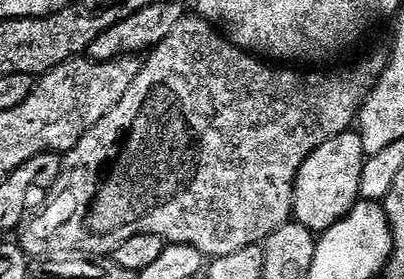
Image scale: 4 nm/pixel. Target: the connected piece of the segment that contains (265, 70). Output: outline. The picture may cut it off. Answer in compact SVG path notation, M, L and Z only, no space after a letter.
M187 16L180 20L180 24L176 24L176 28L172 28L172 33L168 35L168 40L164 40L159 46L154 47L145 55L144 63L140 76L136 76L136 80L132 80L132 88L128 88L128 92L124 92L120 104L116 104L116 108L112 108L112 112L108 112L108 116L104 116L104 120L100 120L100 124L96 124L90 131L83 136L80 144L76 144L76 148L72 148L63 157L62 175L57 186L54 187L49 195L48 201L41 207L40 212L35 213L33 217L25 223L24 229L21 231L20 245L22 251L26 253L27 259L36 260L35 263L55 262L56 260L102 260L102 257L112 256L116 252L116 248L120 248L120 244L124 244L124 240L132 240L132 236L160 236L167 244L184 244L196 248L207 259L213 260L220 256L228 256L232 252L240 252L240 248L248 248L256 246L266 241L266 237L272 232L276 232L276 228L280 228L285 222L291 221L294 212L294 185L296 184L296 176L300 172L300 168L304 164L304 160L308 160L308 156L312 156L312 152L316 148L320 148L320 144L324 144L332 136L337 134L345 134L355 125L357 116L362 110L362 105L366 103L366 97L370 95L370 91L374 89L378 82L378 77L386 70L387 55L374 54L367 62L362 62L359 66L354 66L351 70L342 70L339 74L310 74L305 78L300 71L294 70L298 68L279 68L277 65L271 64L269 61L263 60L253 54L248 54L238 46L233 46L230 39L223 36L211 23L207 22L201 16Z

